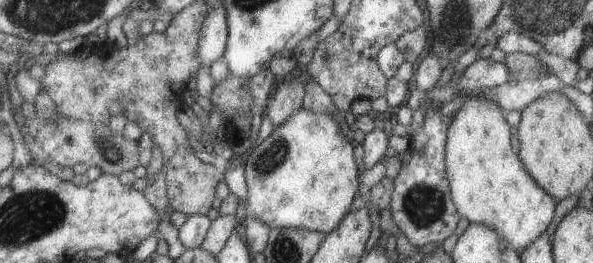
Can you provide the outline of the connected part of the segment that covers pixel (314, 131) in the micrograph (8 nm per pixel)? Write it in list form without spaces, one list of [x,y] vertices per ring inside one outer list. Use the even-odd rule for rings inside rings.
[[[305,108],[295,110],[251,152],[244,167],[248,216],[261,220],[270,229],[305,228],[327,235],[360,202],[359,168],[355,161],[354,147],[333,115],[316,114]]]

